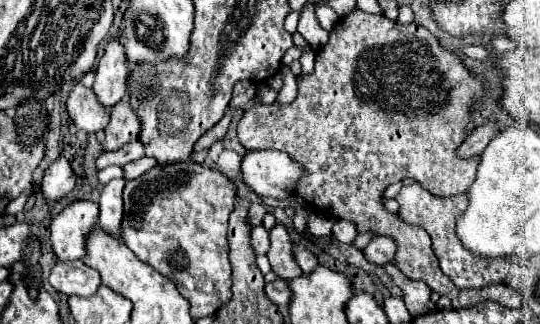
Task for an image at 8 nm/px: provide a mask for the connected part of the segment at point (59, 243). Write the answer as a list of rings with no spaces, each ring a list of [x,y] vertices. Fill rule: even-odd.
[[[75,201],[67,205],[49,225],[51,249],[57,261],[83,259],[85,237],[95,229],[99,209],[91,201]]]

